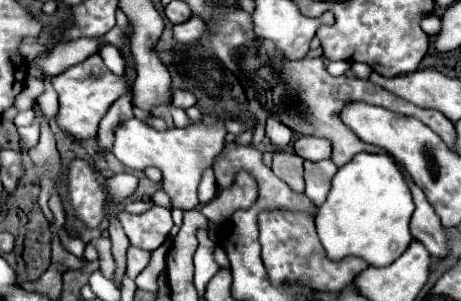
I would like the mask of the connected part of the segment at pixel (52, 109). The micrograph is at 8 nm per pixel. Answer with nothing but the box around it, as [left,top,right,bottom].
[37,77,58,120]

